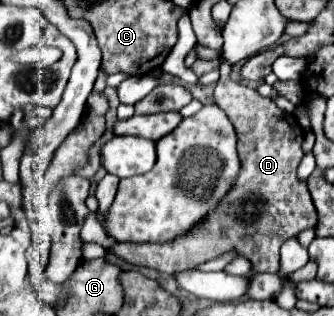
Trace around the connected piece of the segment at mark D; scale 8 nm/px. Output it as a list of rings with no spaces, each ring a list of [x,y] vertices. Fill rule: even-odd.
[[[231,64],[221,66],[221,78],[215,88],[215,102],[229,114],[239,138],[237,150],[241,158],[241,174],[233,186],[233,192],[221,200],[217,214],[197,226],[193,234],[181,236],[167,244],[119,242],[117,246],[113,246],[111,252],[125,258],[127,262],[173,274],[177,270],[199,266],[229,250],[237,250],[237,254],[253,262],[253,272],[277,272],[281,244],[287,238],[295,238],[301,230],[317,224],[317,210],[311,202],[307,182],[299,180],[297,176],[297,168],[303,158],[301,124],[295,118],[287,118],[293,114],[277,108],[271,98],[263,98],[257,90],[229,80],[229,72]],[[245,202],[255,202],[261,212],[245,216]]]

